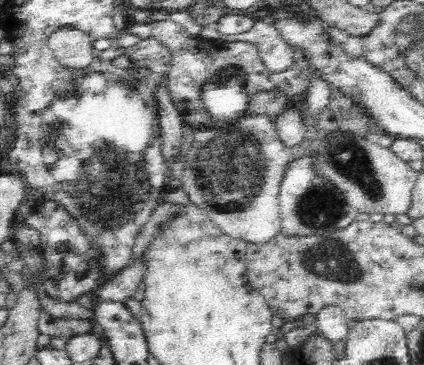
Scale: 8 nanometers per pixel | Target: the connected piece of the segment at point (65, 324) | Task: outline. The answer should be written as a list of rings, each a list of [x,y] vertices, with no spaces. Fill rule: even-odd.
[[[47,310],[41,311],[39,315],[39,331],[41,334],[53,337],[62,337],[65,340],[76,335],[89,334],[94,327],[93,322],[83,318],[61,318],[53,317]]]

